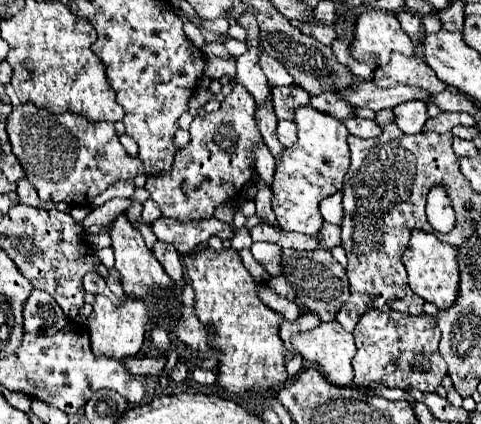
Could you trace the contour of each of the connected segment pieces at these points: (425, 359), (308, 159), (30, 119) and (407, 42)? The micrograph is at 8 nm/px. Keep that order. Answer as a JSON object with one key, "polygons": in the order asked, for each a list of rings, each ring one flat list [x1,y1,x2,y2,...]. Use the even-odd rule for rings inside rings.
{"polygons":[[[368,308,366,314,358,320,356,328,354,328,354,340,358,346,358,354,352,360,354,366,354,386,368,392,370,384,382,384,388,388,418,388,422,392,434,392,442,378,446,376,446,366,444,360,438,354,438,342,441,340,441,331,436,323,436,318,426,313,415,316,406,316,400,314,396,310,376,310,376,308]],[[310,104,300,106,294,120,298,124,298,142,286,148,282,160,276,164,272,206,282,230,316,234,322,226,322,216,318,210,320,200,338,192,348,172,350,150,346,138,350,132,340,120,332,118,330,114,320,114,320,110]],[[20,104,6,122,12,152,44,202,66,202,88,208,92,200,118,180,128,180,144,172,138,156,130,156,118,140,110,122,92,124,76,114,52,114,36,104]],[[366,10,356,18,354,38,348,50,358,62,384,66,390,60,392,50,412,56,414,44,400,28,396,14,384,10]]]}

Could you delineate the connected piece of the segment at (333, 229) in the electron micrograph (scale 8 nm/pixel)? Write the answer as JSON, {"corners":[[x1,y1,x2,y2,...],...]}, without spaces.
{"corners":[[324,220,324,226,320,230,320,248,334,248,340,244,340,226,330,224,328,220]]}

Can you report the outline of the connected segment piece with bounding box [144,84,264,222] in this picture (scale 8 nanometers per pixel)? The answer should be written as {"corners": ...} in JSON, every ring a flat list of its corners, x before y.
{"corners":[[234,84,232,94,222,100,216,112,194,116,190,136,190,144,176,152,172,170,150,174,144,186,150,198,160,206,162,216,178,222,212,218,218,206,230,204,244,190,244,184,254,180,254,148,264,142,256,126,256,102,252,102,252,94,248,94,244,86]]}

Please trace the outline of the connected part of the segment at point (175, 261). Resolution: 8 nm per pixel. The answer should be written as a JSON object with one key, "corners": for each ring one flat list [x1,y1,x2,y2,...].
{"corners":[[156,242,154,248,152,248,152,252,158,258,158,262,162,264,162,268,166,270,166,274,174,282,182,282,182,278,184,278,184,274,182,274,182,262,180,262,180,254,176,252,176,248,172,244]]}

